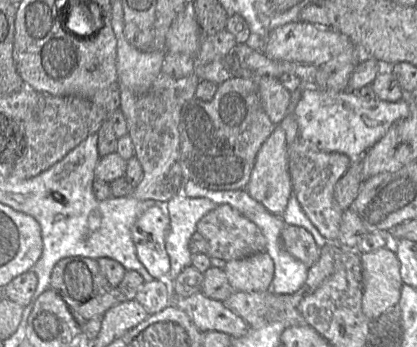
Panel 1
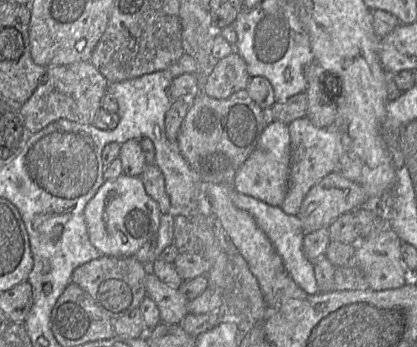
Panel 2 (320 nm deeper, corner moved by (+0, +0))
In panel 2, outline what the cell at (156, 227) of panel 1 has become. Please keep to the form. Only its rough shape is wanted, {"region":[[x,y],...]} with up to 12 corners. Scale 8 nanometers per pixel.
{"region":[[141,178],[104,182],[84,214],[103,256],[134,256],[162,216]]}

